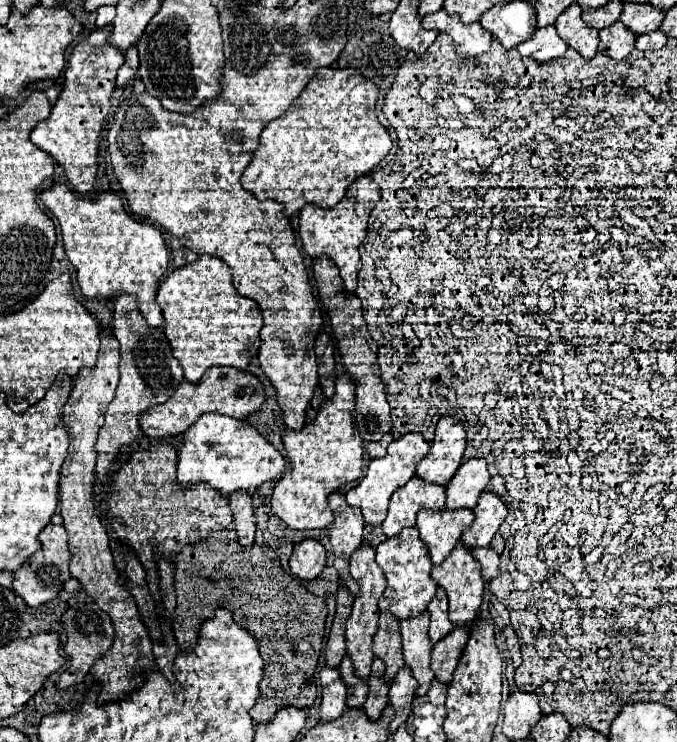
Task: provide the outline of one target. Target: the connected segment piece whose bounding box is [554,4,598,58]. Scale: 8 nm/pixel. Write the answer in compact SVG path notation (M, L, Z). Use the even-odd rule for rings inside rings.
M578 4L568 6L556 19L558 36L584 58L594 58L598 52L598 30L592 30L582 20Z

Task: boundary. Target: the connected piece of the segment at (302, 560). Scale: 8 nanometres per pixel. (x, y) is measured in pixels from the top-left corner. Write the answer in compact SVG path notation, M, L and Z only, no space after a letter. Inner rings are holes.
M302 540L290 558L290 570L300 580L316 580L326 568L326 550L316 540Z

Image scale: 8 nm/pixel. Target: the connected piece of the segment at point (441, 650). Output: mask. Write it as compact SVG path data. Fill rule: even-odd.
M458 626L444 640L440 640L440 644L434 646L430 666L432 666L432 670L440 682L448 684L452 680L452 672L454 672L460 656L462 656L462 650L466 646L468 636L470 636L468 626Z

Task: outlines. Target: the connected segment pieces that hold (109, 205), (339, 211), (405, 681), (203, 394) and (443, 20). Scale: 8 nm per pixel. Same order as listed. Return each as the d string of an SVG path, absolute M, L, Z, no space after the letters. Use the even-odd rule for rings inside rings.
M58 184L58 186L44 190L40 194L40 200L56 216L56 220L60 224L60 230L64 236L64 250L66 250L68 260L76 268L76 278L82 288L82 294L88 300L112 300L118 294L134 294L138 310L142 312L146 322L152 328L162 326L164 316L156 302L156 292L158 292L158 284L160 284L162 276L166 274L170 256L168 256L168 248L164 244L160 230L148 222L138 222L138 220L130 218L122 208L122 200L114 192L104 192L96 200L82 200L82 198L76 198L76 194L68 186Z
M360 176L346 192L346 196L334 208L318 208L318 206L304 206L300 210L300 226L298 234L302 246L310 258L328 256L340 270L344 286L348 292L356 290L358 270L360 270L360 254L358 246L362 244L368 232L368 216L376 202L380 200L380 188L370 176Z
M402 668L396 678L392 680L390 684L390 692L388 692L388 704L396 710L396 716L394 716L394 722L392 726L400 726L406 718L408 718L408 712L410 712L410 706L412 706L412 700L416 696L416 680L410 676L408 668Z
M210 368L200 378L198 384L182 382L168 402L158 404L156 408L144 412L140 418L140 428L150 438L158 438L158 440L176 438L176 436L184 436L188 428L206 412L218 412L236 420L244 420L256 410L260 410L264 398L266 398L264 388L254 374L236 368Z
M440 10L436 14L424 16L422 26L426 30L438 30L438 32L448 34L454 40L454 48L458 56L462 58L476 58L490 50L492 36L480 26L480 22L462 24L456 16L450 16L444 10Z

